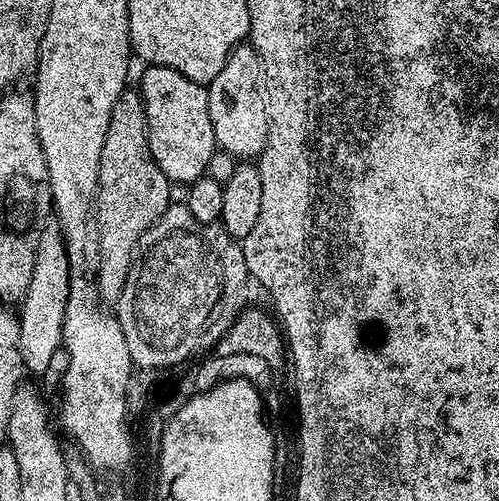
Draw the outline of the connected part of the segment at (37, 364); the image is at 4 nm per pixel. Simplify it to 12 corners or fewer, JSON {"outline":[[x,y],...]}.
{"outline":[[39,233],[19,306],[23,364],[62,349],[72,271],[64,234]]}

